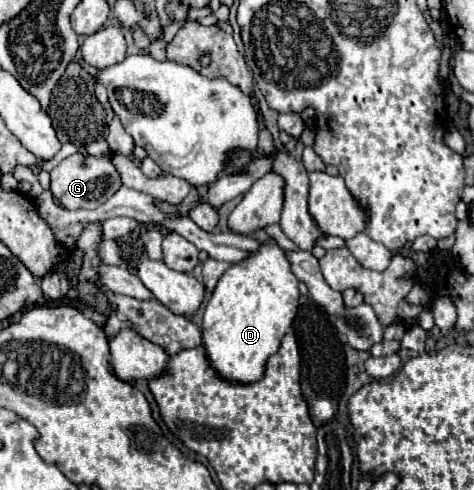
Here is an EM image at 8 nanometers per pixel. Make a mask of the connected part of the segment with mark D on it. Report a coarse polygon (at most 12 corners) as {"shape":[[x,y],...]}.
{"shape":[[274,239],[220,277],[204,313],[210,365],[258,381],[296,317]]}

